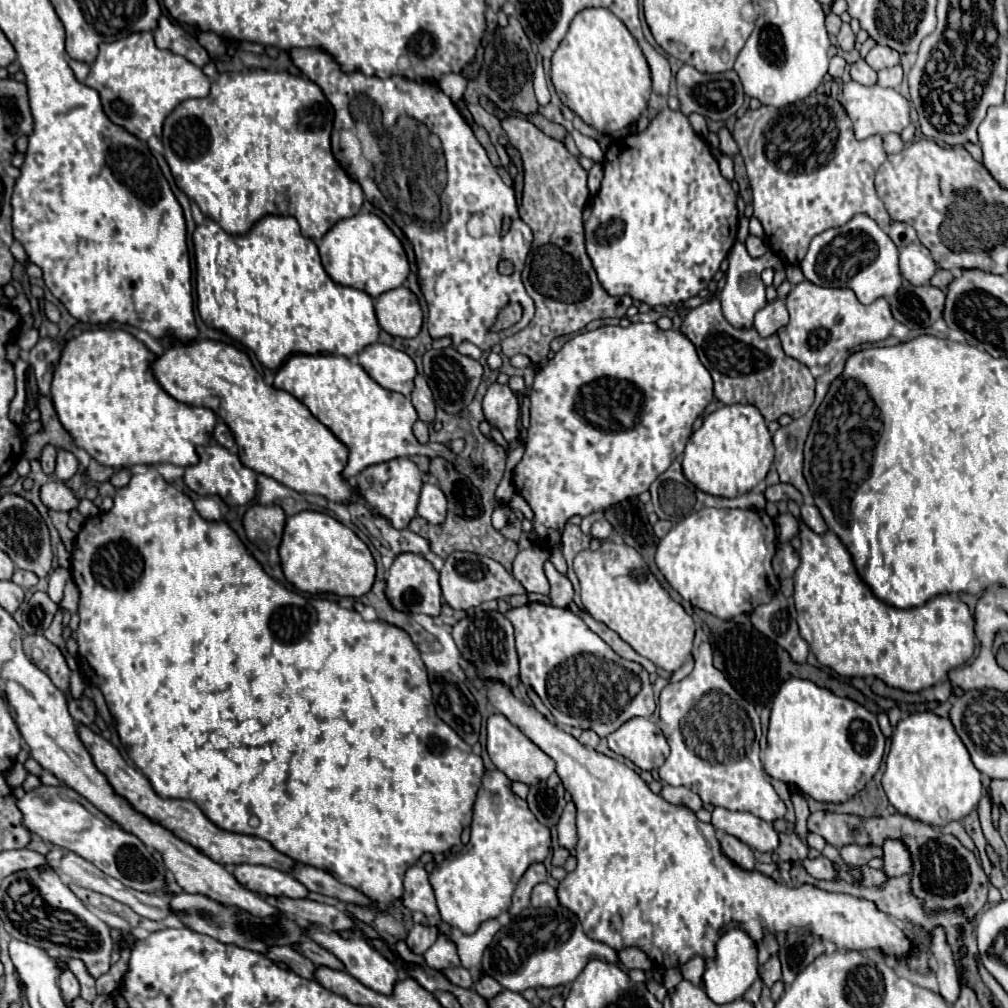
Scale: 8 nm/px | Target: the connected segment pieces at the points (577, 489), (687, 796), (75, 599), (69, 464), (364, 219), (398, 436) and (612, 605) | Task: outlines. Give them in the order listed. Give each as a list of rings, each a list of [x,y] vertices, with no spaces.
[[[631,323],[629,327],[605,325],[605,327],[599,327],[595,331],[579,333],[573,339],[569,339],[555,353],[555,357],[535,375],[529,399],[531,399],[531,427],[529,427],[523,459],[513,469],[513,485],[515,485],[517,493],[521,493],[527,499],[529,507],[535,513],[533,531],[537,533],[539,543],[543,543],[543,545],[547,545],[551,549],[549,561],[555,565],[555,569],[561,575],[567,575],[567,563],[563,559],[559,541],[561,541],[561,531],[563,531],[565,523],[569,521],[569,517],[573,517],[573,515],[589,515],[589,513],[595,513],[595,511],[605,511],[607,507],[617,505],[619,501],[623,501],[627,497],[635,497],[635,495],[641,495],[643,491],[647,491],[649,485],[683,453],[683,449],[685,449],[685,445],[689,441],[689,435],[693,433],[695,419],[713,401],[713,379],[711,379],[709,371],[705,369],[705,365],[699,361],[695,345],[681,331],[673,331],[673,329],[663,331],[663,329],[657,327],[657,323]]]
[[[663,783],[663,789],[661,789],[659,795],[661,795],[665,801],[669,801],[669,803],[685,805],[685,807],[689,807],[689,809],[693,809],[693,811],[699,811],[699,809],[703,807],[699,795],[693,793],[693,791],[687,789],[687,787],[671,787],[671,785]]]
[[[65,589],[65,597],[63,597],[61,607],[71,611],[71,613],[75,613],[77,611],[77,603],[79,603],[79,589],[73,589],[73,591]]]
[[[61,449],[57,453],[57,469],[55,469],[57,479],[61,479],[61,481],[71,479],[77,473],[77,467],[79,467],[79,461],[77,461],[77,457],[75,457],[73,451]]]
[[[357,213],[349,219],[341,219],[321,239],[319,253],[325,271],[335,283],[361,289],[373,299],[389,289],[401,287],[409,275],[409,263],[401,241],[385,221],[373,213]]]
[[[291,355],[275,373],[273,385],[303,401],[309,411],[349,447],[349,461],[343,471],[345,479],[355,477],[369,465],[395,457],[427,455],[443,457],[451,463],[457,457],[449,449],[449,443],[421,445],[411,429],[417,421],[417,411],[413,409],[411,399],[403,397],[401,393],[383,389],[365,373],[361,365],[351,363],[343,355]]]
[[[603,541],[597,551],[585,549],[575,557],[575,573],[583,607],[639,655],[653,661],[665,671],[677,671],[691,655],[695,639],[695,623],[685,609],[675,603],[669,593],[651,575],[643,557],[625,543]]]

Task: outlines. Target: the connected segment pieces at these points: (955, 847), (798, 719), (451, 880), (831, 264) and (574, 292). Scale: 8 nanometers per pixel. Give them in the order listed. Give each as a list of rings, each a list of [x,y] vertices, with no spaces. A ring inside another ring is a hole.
[[[815,811],[807,819],[807,827],[811,833],[819,833],[827,843],[835,847],[843,847],[849,843],[857,845],[881,845],[887,837],[901,839],[913,859],[913,893],[925,901],[925,907],[929,911],[937,909],[951,909],[955,905],[963,907],[969,917],[975,917],[983,905],[987,903],[987,887],[989,879],[983,873],[981,865],[977,863],[975,855],[965,849],[953,835],[943,835],[935,827],[925,825],[921,821],[915,821],[909,815],[893,813],[887,817],[857,817],[857,815],[845,815],[845,813],[831,813],[831,811]]]
[[[791,677],[779,687],[771,705],[771,723],[767,733],[767,751],[763,755],[763,767],[773,779],[781,779],[787,785],[795,785],[797,789],[801,789],[803,795],[809,795],[817,801],[839,803],[855,797],[867,785],[867,781],[871,781],[871,777],[879,769],[883,749],[885,737],[879,729],[877,715],[869,713],[863,705],[851,699],[837,697],[829,689],[817,687],[809,679]]]
[[[499,769],[487,771],[483,775],[483,783],[479,787],[475,809],[473,809],[469,849],[459,853],[451,861],[435,867],[433,873],[429,875],[443,921],[459,927],[463,933],[475,933],[483,921],[495,919],[501,911],[509,909],[517,881],[521,879],[521,875],[527,871],[529,865],[533,865],[537,861],[545,861],[545,857],[549,855],[549,849],[551,849],[549,827],[541,825],[537,821],[537,817],[533,817],[533,813],[529,811],[527,801],[517,797],[511,791],[511,781],[505,777],[505,773],[501,773]],[[493,797],[499,797],[499,803],[493,803]]]
[[[855,215],[845,227],[827,229],[815,235],[799,267],[807,281],[819,287],[849,287],[865,305],[879,297],[893,297],[903,281],[899,273],[895,243],[867,215]]]
[[[507,117],[501,121],[503,131],[509,137],[509,143],[521,153],[523,159],[523,179],[525,179],[525,187],[523,187],[523,199],[519,205],[519,215],[521,219],[529,225],[529,229],[533,231],[533,245],[531,251],[527,255],[525,261],[525,269],[523,269],[523,285],[529,293],[529,297],[533,297],[535,301],[535,317],[533,321],[519,333],[505,337],[501,341],[501,349],[507,357],[513,357],[517,353],[523,353],[531,359],[531,365],[537,365],[541,359],[547,357],[549,353],[549,343],[559,337],[559,335],[567,335],[567,333],[577,333],[581,331],[589,321],[595,319],[603,319],[603,317],[625,317],[625,311],[631,305],[631,297],[623,295],[623,297],[611,297],[609,293],[605,293],[603,285],[599,283],[595,269],[591,265],[591,259],[585,251],[585,239],[583,239],[583,207],[589,199],[589,189],[587,189],[587,171],[579,165],[577,157],[573,157],[563,141],[557,141],[553,137],[547,137],[543,131],[539,131],[531,121],[523,119],[523,117]]]

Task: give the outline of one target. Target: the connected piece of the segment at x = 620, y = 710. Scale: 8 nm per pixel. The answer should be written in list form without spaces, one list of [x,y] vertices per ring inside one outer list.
[[[527,603],[507,611],[515,627],[519,677],[543,699],[557,723],[593,729],[601,739],[631,717],[651,717],[655,697],[649,673],[633,661],[621,659],[569,609]]]

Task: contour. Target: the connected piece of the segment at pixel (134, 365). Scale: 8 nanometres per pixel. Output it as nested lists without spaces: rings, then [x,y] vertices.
[[[123,329],[85,331],[79,337],[71,339],[63,349],[51,385],[51,399],[63,427],[71,433],[75,445],[85,449],[101,465],[113,469],[155,463],[189,467],[197,465],[195,449],[211,441],[217,415],[211,409],[175,401],[155,379],[151,357],[155,357],[155,353],[151,353],[143,341],[135,339],[129,331]]]

